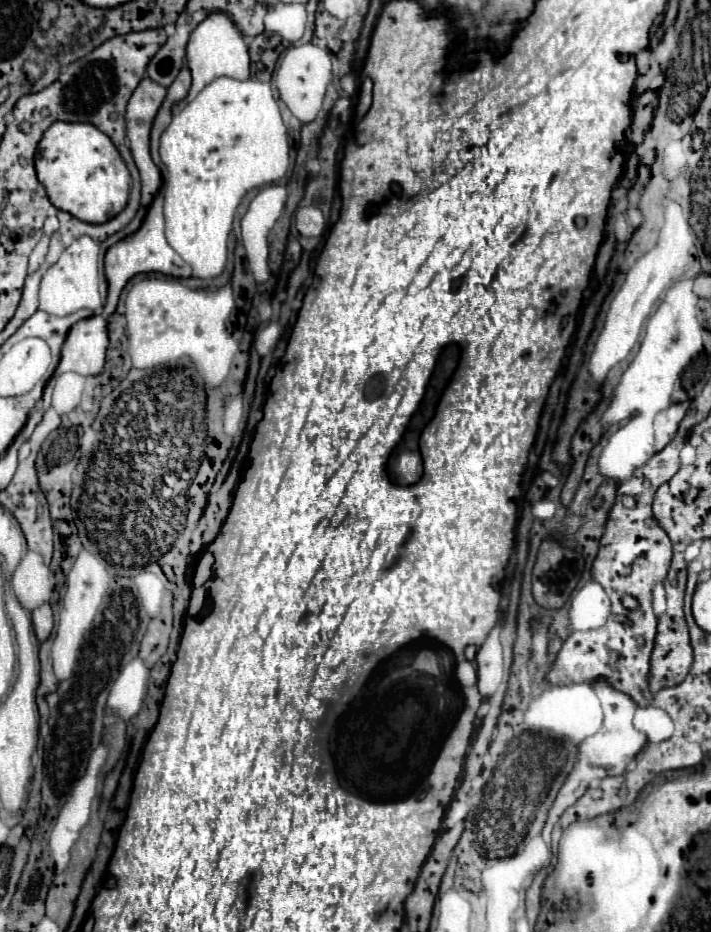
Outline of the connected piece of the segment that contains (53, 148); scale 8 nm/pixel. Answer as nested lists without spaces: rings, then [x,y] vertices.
[[[55,121],[43,135],[39,147],[39,151],[35,153],[35,171],[37,171],[37,179],[41,181],[41,185],[45,187],[47,195],[51,197],[51,203],[61,209],[67,211],[71,215],[75,215],[77,219],[85,221],[85,223],[105,223],[109,219],[113,219],[117,213],[121,213],[127,205],[127,197],[129,197],[129,183],[131,183],[131,175],[121,159],[121,155],[117,153],[115,145],[111,143],[111,139],[101,133],[95,125],[91,123],[65,123],[65,121]]]

